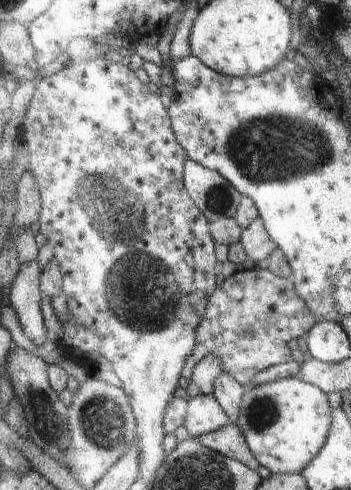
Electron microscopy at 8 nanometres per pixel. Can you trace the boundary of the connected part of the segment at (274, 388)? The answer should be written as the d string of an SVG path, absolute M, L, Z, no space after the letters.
M296 376L273 381L273 383L265 383L265 385L250 385L236 423L245 432L255 457L272 473L302 474L322 453L322 449L330 439L330 433L334 426L334 408L331 407L329 395L324 389Z

